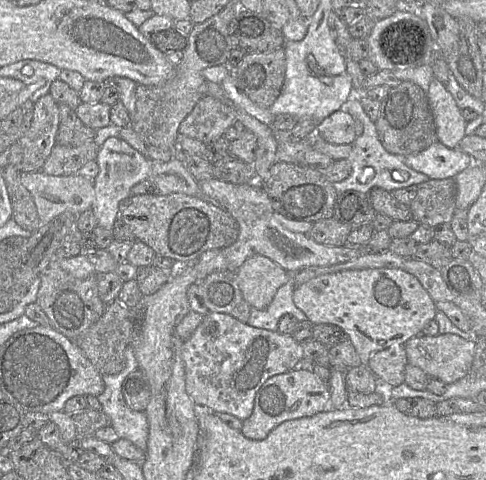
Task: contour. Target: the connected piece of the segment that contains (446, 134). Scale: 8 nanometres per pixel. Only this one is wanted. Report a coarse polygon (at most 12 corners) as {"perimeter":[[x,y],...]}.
{"perimeter":[[435,77],[427,91],[438,141],[455,148],[467,122]]}

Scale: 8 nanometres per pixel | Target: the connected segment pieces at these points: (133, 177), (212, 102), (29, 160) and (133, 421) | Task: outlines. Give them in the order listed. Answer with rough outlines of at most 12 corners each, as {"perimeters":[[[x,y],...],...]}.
{"perimeters":[[[119,136],[95,161],[91,210],[112,230],[119,203],[148,178],[152,162]],[[203,95],[178,133],[207,144],[237,115],[232,105]],[[34,103],[31,126],[9,146],[9,164],[41,171],[56,144],[59,104]],[[132,347],[125,349],[120,373],[102,375],[105,389],[97,398],[118,437],[146,453],[146,412],[129,408],[122,386],[138,369]]]}

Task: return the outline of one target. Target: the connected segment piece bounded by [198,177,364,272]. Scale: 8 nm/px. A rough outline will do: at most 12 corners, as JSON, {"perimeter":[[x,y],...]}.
{"perimeter":[[198,182],[239,224],[221,249],[236,272],[252,255],[286,271],[359,258],[286,229],[261,183]]}

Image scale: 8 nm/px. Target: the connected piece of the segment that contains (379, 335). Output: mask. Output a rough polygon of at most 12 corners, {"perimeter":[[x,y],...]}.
{"perimeter":[[398,268],[344,270],[295,287],[313,325],[348,335],[365,366],[438,311]]}

